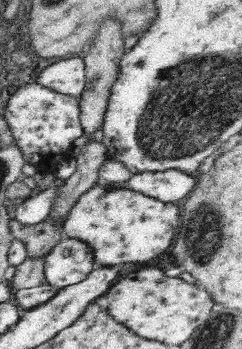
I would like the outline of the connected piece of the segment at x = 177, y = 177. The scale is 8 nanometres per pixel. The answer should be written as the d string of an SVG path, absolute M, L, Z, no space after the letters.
M179 168L168 170L146 170L133 174L130 180L113 183L113 188L130 188L162 202L181 202L197 184L197 174L184 172Z

